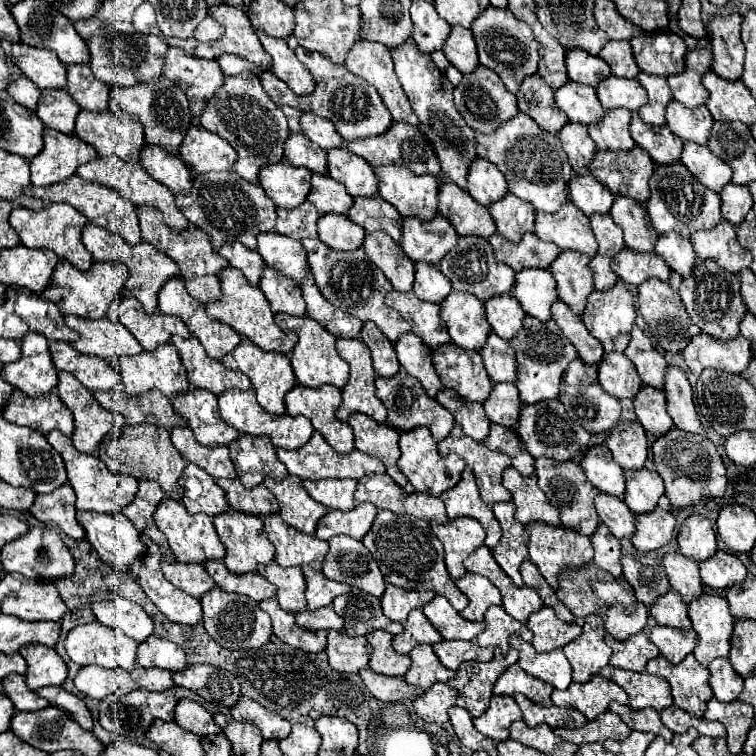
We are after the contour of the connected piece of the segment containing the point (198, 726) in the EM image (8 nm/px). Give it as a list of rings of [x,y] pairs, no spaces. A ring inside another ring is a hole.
[[[191,699],[179,701],[179,705],[175,707],[175,723],[199,737],[205,737],[211,733],[221,733],[221,729],[213,721],[213,715],[203,705],[199,705]]]

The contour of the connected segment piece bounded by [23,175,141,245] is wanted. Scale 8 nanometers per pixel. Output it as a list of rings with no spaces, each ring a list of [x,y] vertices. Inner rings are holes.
[[[73,175],[73,177],[69,177],[69,181],[63,181],[63,183],[55,183],[55,185],[47,185],[47,187],[29,185],[23,191],[29,197],[39,197],[43,203],[69,203],[75,209],[79,209],[81,213],[85,213],[85,217],[91,223],[105,227],[107,231],[111,231],[115,235],[121,235],[131,245],[141,241],[139,221],[137,221],[133,203],[129,203],[125,197],[119,197],[119,193],[115,193],[113,189],[107,189],[107,185],[99,185],[95,181],[83,181],[79,175]]]

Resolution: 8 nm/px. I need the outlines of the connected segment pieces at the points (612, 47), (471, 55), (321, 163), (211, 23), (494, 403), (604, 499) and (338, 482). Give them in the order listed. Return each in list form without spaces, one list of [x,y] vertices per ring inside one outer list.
[[[607,41],[607,45],[603,45],[603,49],[599,51],[599,57],[609,63],[615,77],[635,79],[639,73],[629,41]]]
[[[461,25],[451,27],[449,41],[445,41],[443,45],[443,53],[447,61],[461,73],[471,73],[479,65],[473,35],[469,29],[463,29]]]
[[[291,133],[283,143],[285,159],[295,167],[307,167],[313,173],[327,173],[327,155],[303,133]]]
[[[205,17],[199,27],[195,29],[193,37],[197,41],[215,41],[221,39],[224,34],[224,28],[213,19],[213,17]]]
[[[513,383],[493,385],[487,401],[483,403],[483,409],[493,423],[515,429],[519,423],[519,411],[521,411],[521,399],[519,399],[517,387]]]
[[[599,493],[593,503],[599,513],[599,519],[609,527],[609,531],[617,539],[625,539],[635,533],[635,515],[627,509],[625,501],[621,501],[619,497],[607,497],[605,493]]]
[[[331,479],[331,481],[303,481],[307,493],[323,503],[327,509],[349,511],[355,507],[353,493],[357,487],[355,479]]]

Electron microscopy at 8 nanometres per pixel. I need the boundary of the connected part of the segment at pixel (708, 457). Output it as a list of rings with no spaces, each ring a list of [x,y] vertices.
[[[669,429],[665,437],[653,443],[653,463],[661,479],[665,481],[665,495],[673,507],[689,507],[705,497],[723,497],[727,487],[725,465],[715,445],[703,435],[683,433],[679,429]]]

